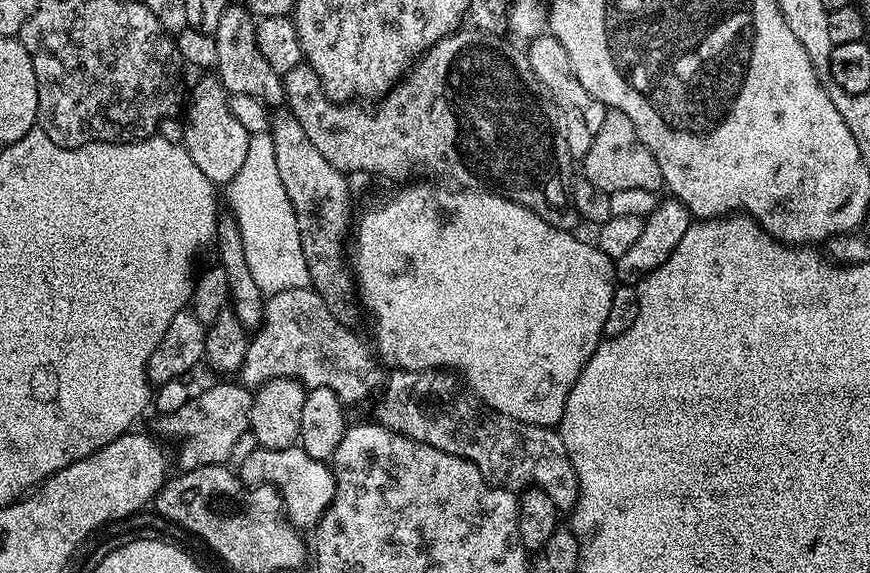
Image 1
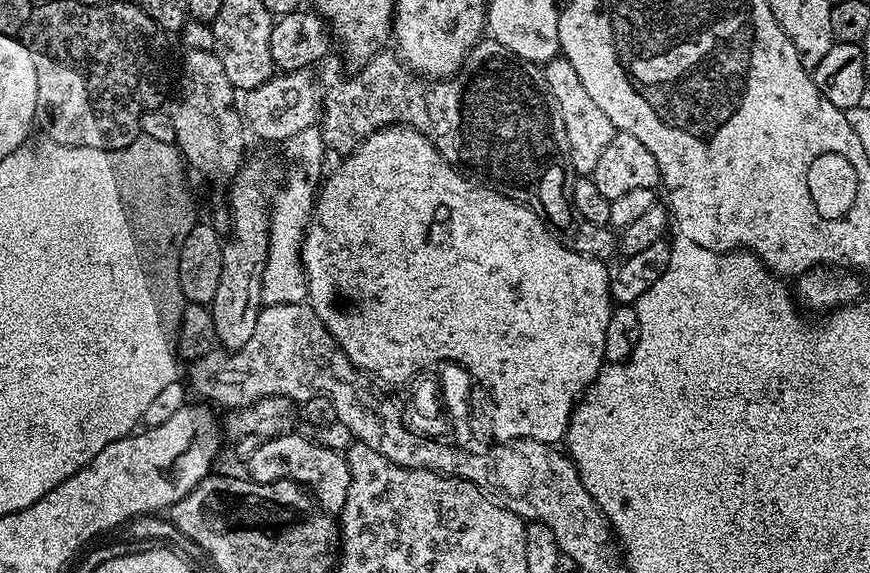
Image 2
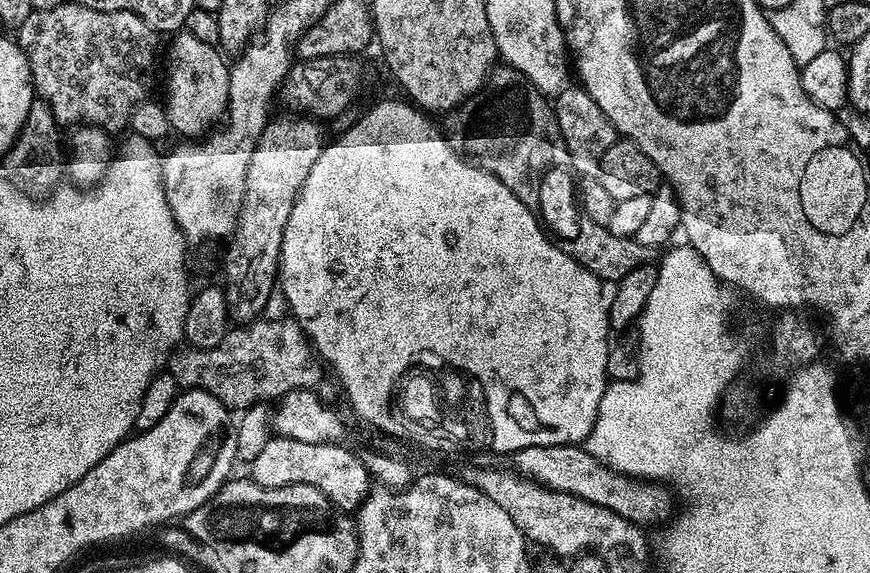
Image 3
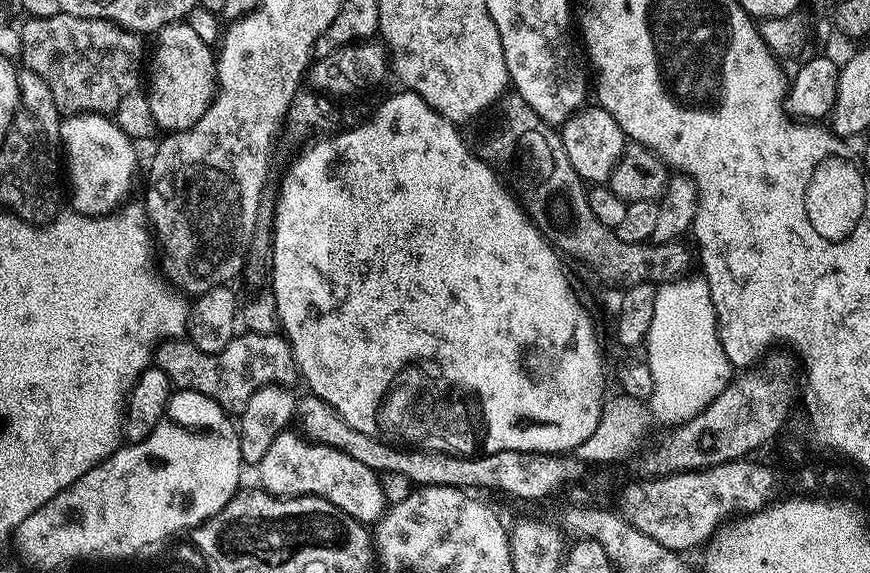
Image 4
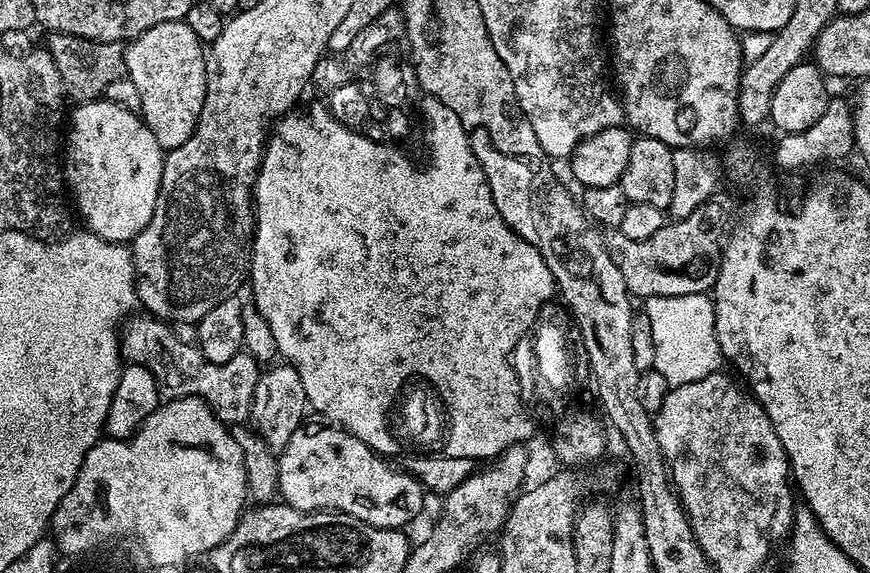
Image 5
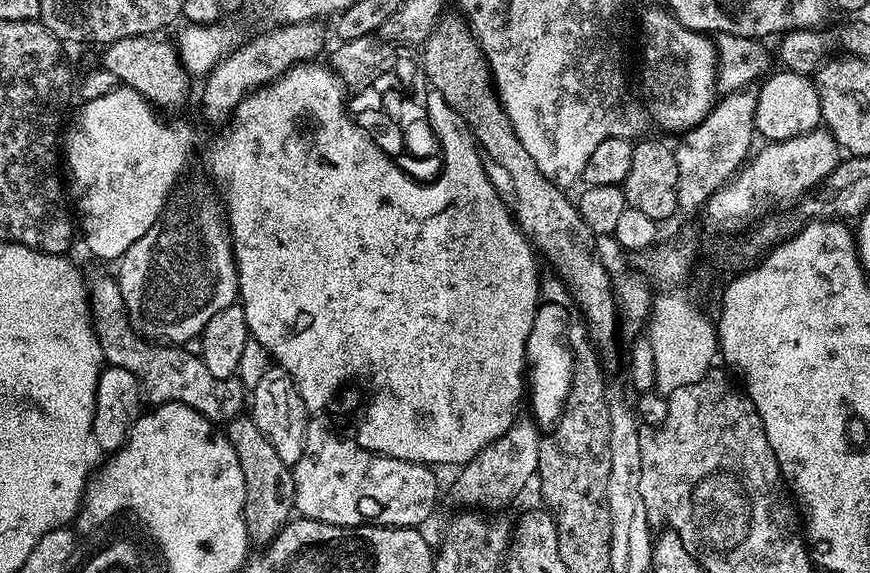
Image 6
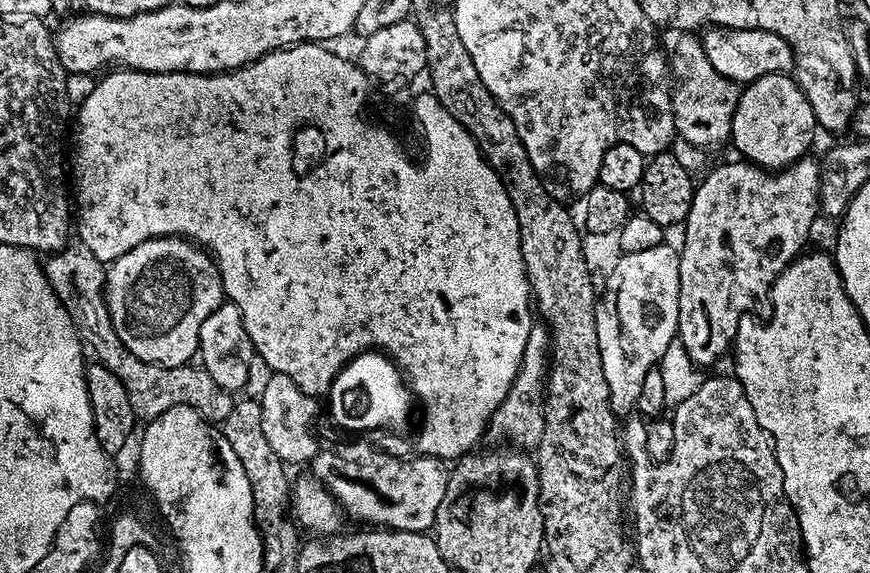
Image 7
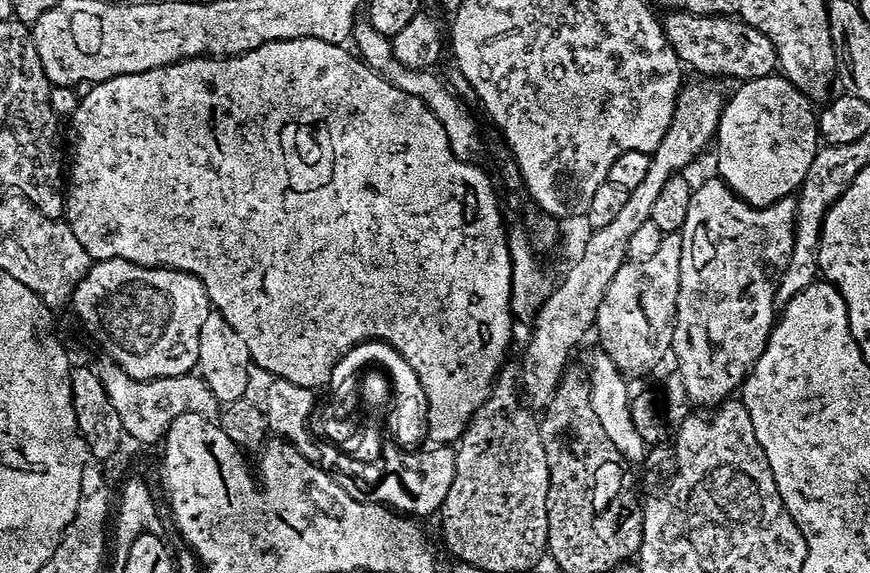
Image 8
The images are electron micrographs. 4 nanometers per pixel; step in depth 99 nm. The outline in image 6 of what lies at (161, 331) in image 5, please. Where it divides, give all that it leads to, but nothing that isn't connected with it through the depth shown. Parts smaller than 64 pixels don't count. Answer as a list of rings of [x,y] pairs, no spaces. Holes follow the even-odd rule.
[[[100,276],[90,284],[90,311],[92,314],[92,327],[96,330],[96,337],[100,343],[100,349],[105,361],[114,366],[122,366],[122,370],[130,370],[134,378],[138,378],[140,390],[145,401],[149,400],[149,405],[157,404],[185,404],[194,410],[198,410],[207,420],[213,422],[227,422],[233,420],[235,416],[241,415],[246,408],[246,391],[240,381],[236,378],[225,378],[210,374],[206,370],[203,359],[196,356],[184,346],[173,346],[145,340],[139,332],[132,326],[132,321],[128,319],[128,312],[124,309],[124,299],[120,293],[119,283],[108,276]]]

